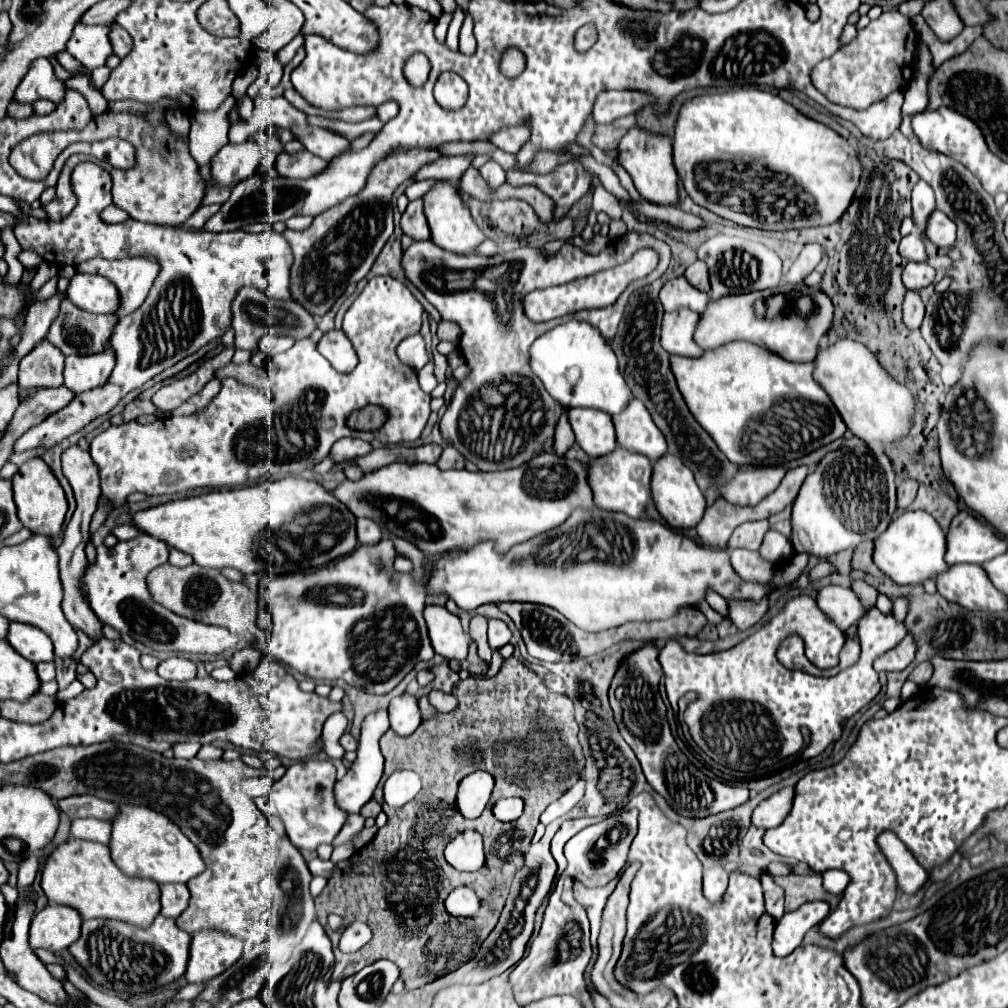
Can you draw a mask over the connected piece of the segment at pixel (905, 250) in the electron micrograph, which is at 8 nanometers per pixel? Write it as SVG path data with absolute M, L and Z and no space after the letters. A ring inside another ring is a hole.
M911 232L909 236L905 236L901 242L899 242L899 254L907 260L913 260L913 262L925 262L927 260L927 254L925 254L925 242L923 238L919 236L919 232Z

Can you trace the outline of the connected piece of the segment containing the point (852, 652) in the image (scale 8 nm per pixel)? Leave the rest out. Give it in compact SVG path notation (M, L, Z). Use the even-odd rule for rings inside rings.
M847 640L845 646L843 646L843 650L841 650L841 664L835 666L835 668L831 668L831 670L823 670L823 674L819 674L819 676L835 676L837 672L853 666L859 658L860 651L859 640Z

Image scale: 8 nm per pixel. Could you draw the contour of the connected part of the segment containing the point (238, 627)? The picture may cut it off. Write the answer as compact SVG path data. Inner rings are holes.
M163 564L163 566L157 566L155 570L149 572L147 586L149 586L149 592L151 592L153 600L161 602L167 610L171 610L171 612L175 612L183 618L191 618L191 620L197 620L197 622L227 628L231 633L231 648L225 650L225 660L229 661L235 652L254 644L263 655L267 654L265 633L258 629L256 621L255 623L248 623L246 617L243 617L243 608L247 604L249 588L245 584L227 580L221 574L221 570L203 568L203 566L197 566L197 564L191 564L191 566L185 566L185 568Z

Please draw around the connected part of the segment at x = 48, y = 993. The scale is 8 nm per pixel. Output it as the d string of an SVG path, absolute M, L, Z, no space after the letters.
M19 906L19 908L17 908L17 912L15 912L15 924L13 924L13 938L5 938L5 940L1 942L1 960L3 960L5 968L15 976L15 982L17 982L21 988L25 988L25 990L29 990L29 992L41 996L41 998L47 1000L47 1002L65 1004L65 1002L67 1002L67 992L63 990L61 982L55 980L55 978L47 972L45 964L35 956L35 952L31 950L31 946L29 946L29 942L27 942L27 932L29 932L29 922L31 922L33 910L35 910L35 908L31 908L31 906Z

